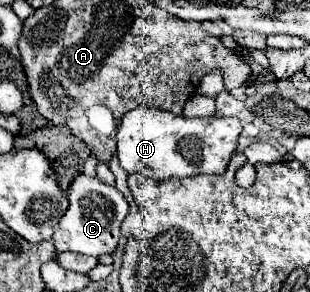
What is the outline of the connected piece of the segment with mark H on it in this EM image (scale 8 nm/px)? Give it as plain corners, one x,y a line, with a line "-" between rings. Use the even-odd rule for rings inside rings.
139,106
127,112
117,128
117,158
127,174
145,174
151,180
223,174
241,134
237,118
183,118
165,110

